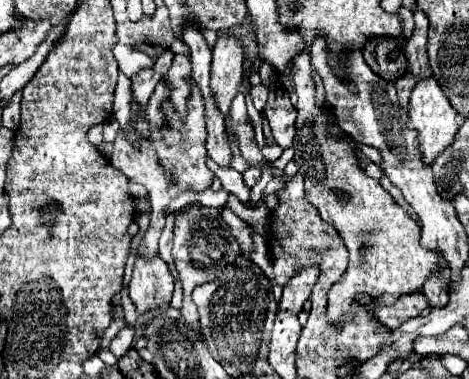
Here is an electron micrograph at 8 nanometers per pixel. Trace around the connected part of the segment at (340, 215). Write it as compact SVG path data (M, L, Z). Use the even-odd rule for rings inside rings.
M309 47L307 55L299 55L299 59L293 63L293 69L295 71L291 71L291 79L299 97L295 105L299 117L293 161L303 175L307 201L319 209L323 221L331 223L339 231L349 249L349 267L327 295L329 321L339 329L345 323L345 311L351 311L351 305L355 303L353 297L357 293L369 293L379 297L385 305L391 305L403 293L421 291L425 277L437 269L437 257L419 245L419 225L393 201L393 197L379 185L379 181L367 177L359 169L353 147L349 143L339 143L335 137L325 133L325 127L327 123L333 123L333 117L323 121L323 115L319 113L321 105L315 105L313 101L315 85L311 81ZM333 189L345 191L349 195L349 203L337 201L337 197L331 193ZM361 247L367 247L363 261L359 253Z

